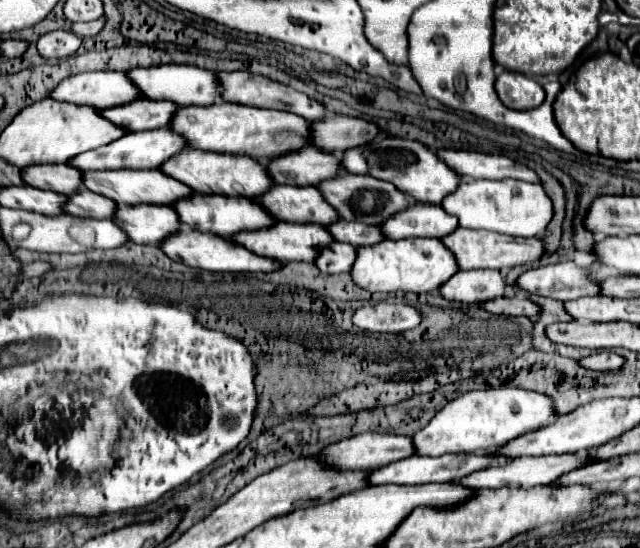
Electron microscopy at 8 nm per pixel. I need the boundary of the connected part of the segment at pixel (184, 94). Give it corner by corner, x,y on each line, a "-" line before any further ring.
165,64
165,66
151,66
151,68
131,68
127,70
129,80
143,92
147,100
169,100
177,106
207,106
219,100
219,86
215,72
203,70
197,66
179,66
179,64

